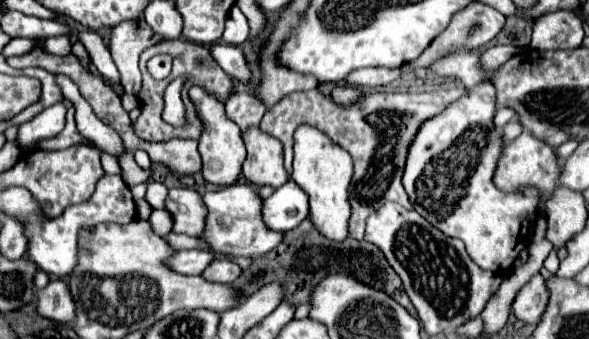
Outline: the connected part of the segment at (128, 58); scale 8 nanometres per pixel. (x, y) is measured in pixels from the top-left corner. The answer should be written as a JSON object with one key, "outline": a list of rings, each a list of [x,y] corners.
{"outline":[[[125,20],[113,28],[109,52],[121,72],[121,84],[127,94],[137,96],[141,88],[141,72],[137,64],[139,56],[145,48],[157,44],[159,40],[161,38],[147,26],[145,20]]]}

